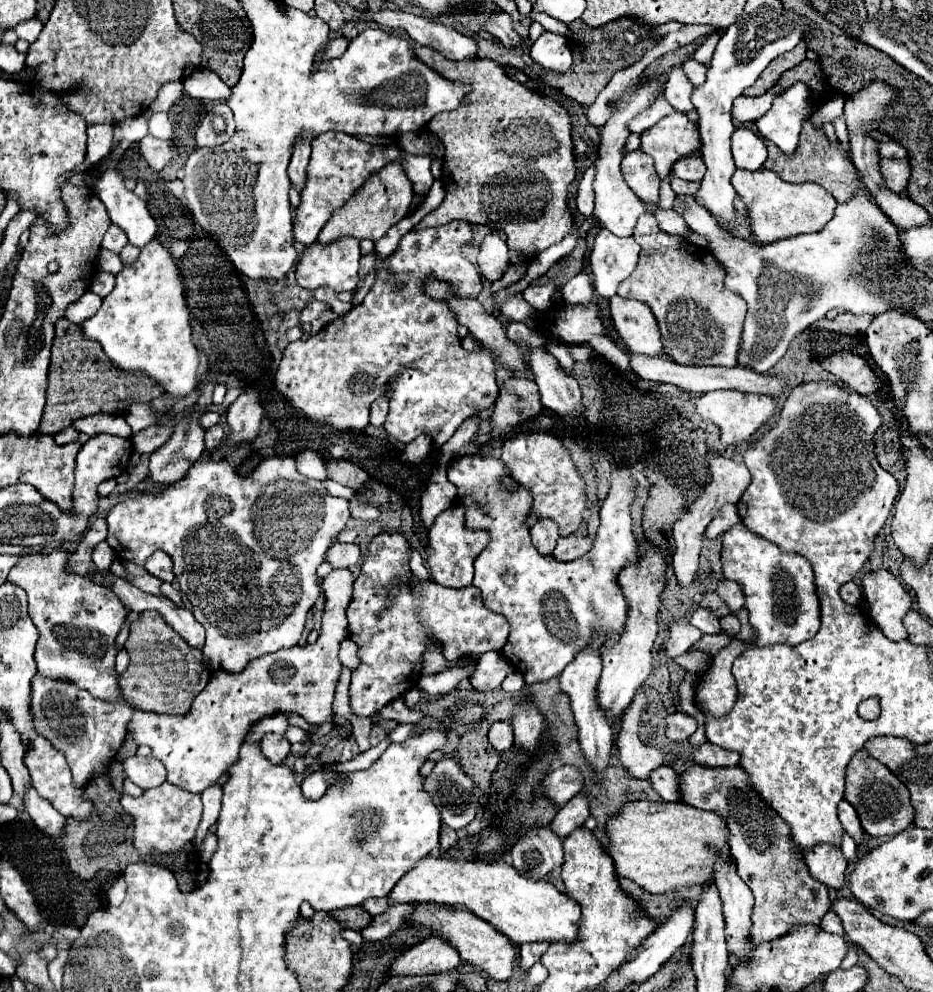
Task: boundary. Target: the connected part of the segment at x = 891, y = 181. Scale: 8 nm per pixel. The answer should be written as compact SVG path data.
M880 159L880 175L890 191L902 193L910 179L908 159Z

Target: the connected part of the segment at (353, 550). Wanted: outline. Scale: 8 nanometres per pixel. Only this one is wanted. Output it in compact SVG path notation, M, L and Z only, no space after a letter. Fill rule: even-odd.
M334 543L330 551L326 551L326 561L338 567L354 567L360 559L360 547L356 543Z

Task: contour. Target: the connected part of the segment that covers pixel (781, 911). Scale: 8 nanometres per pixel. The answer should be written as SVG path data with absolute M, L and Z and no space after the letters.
M692 765L680 775L680 793L684 803L718 813L728 829L730 853L738 863L738 875L752 889L752 945L780 939L796 925L818 925L830 907L828 889L808 873L804 859L790 851L790 827L754 795L750 777L738 765L704 767Z

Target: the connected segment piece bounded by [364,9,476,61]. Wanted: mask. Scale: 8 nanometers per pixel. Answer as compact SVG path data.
M380 9L380 11L366 11L364 21L374 21L386 29L406 29L416 43L432 47L452 61L476 59L474 39L464 37L462 33L442 23L436 23L432 19L418 17L414 13L404 13L404 11Z

